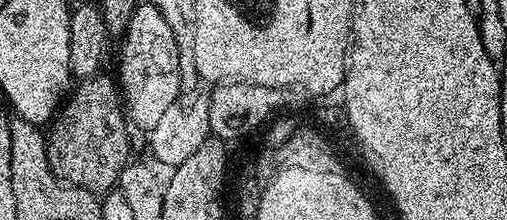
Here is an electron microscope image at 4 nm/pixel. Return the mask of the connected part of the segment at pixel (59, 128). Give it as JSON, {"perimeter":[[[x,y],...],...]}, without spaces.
{"perimeter":[[[93,75],[75,87],[68,92],[47,127],[45,149],[49,172],[62,184],[70,183],[73,189],[106,193],[114,190],[121,170],[131,159],[119,89],[105,75]]]}

